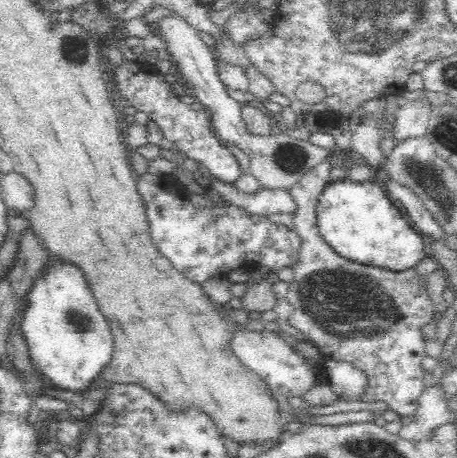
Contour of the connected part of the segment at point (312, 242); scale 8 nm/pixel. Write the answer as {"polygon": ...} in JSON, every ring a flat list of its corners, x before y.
{"polygon":[[350,145,346,149,339,148,313,169,306,170,289,188,299,208,294,225,302,239,302,250,285,295,293,305,288,321,325,357,353,363,368,375,364,401,384,401,399,417,411,417,420,408,420,395,424,390,421,361,426,353,421,329,435,319,433,302,421,292,414,268,392,272,351,261,324,240,318,226,316,207,329,185,332,169,351,168,353,154]]}

